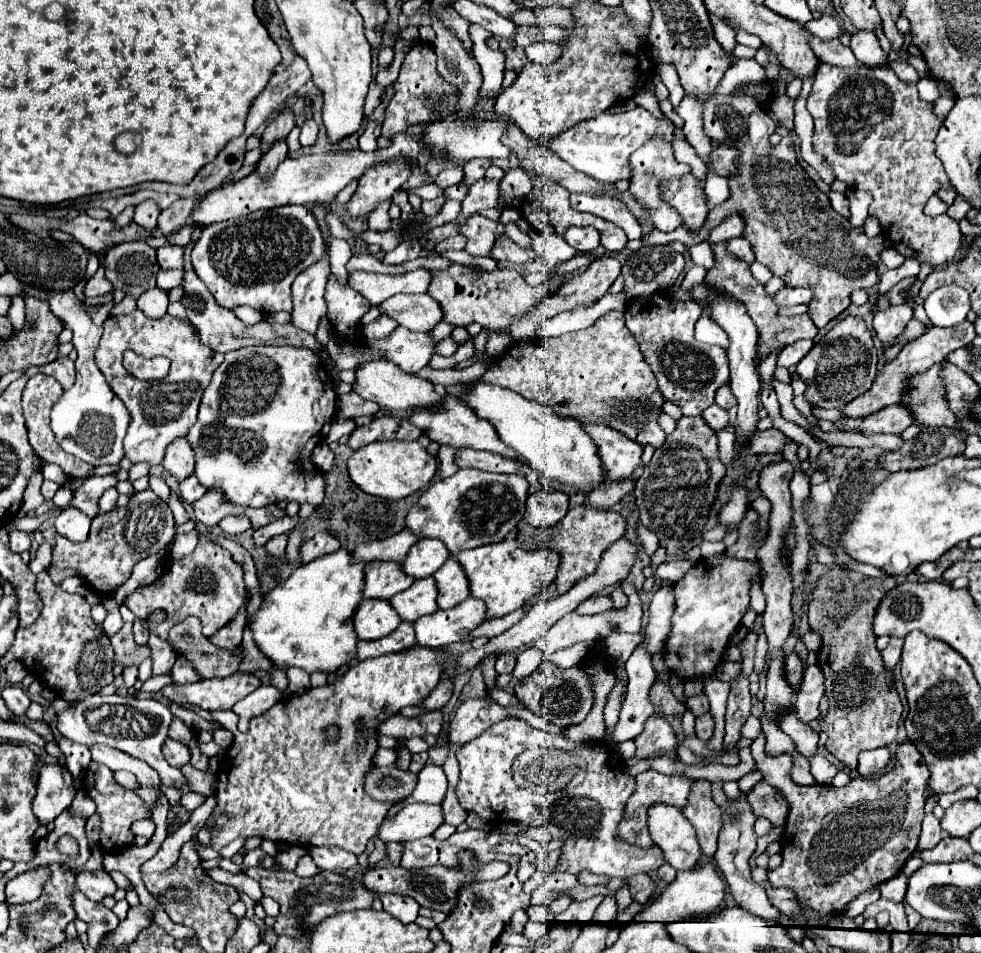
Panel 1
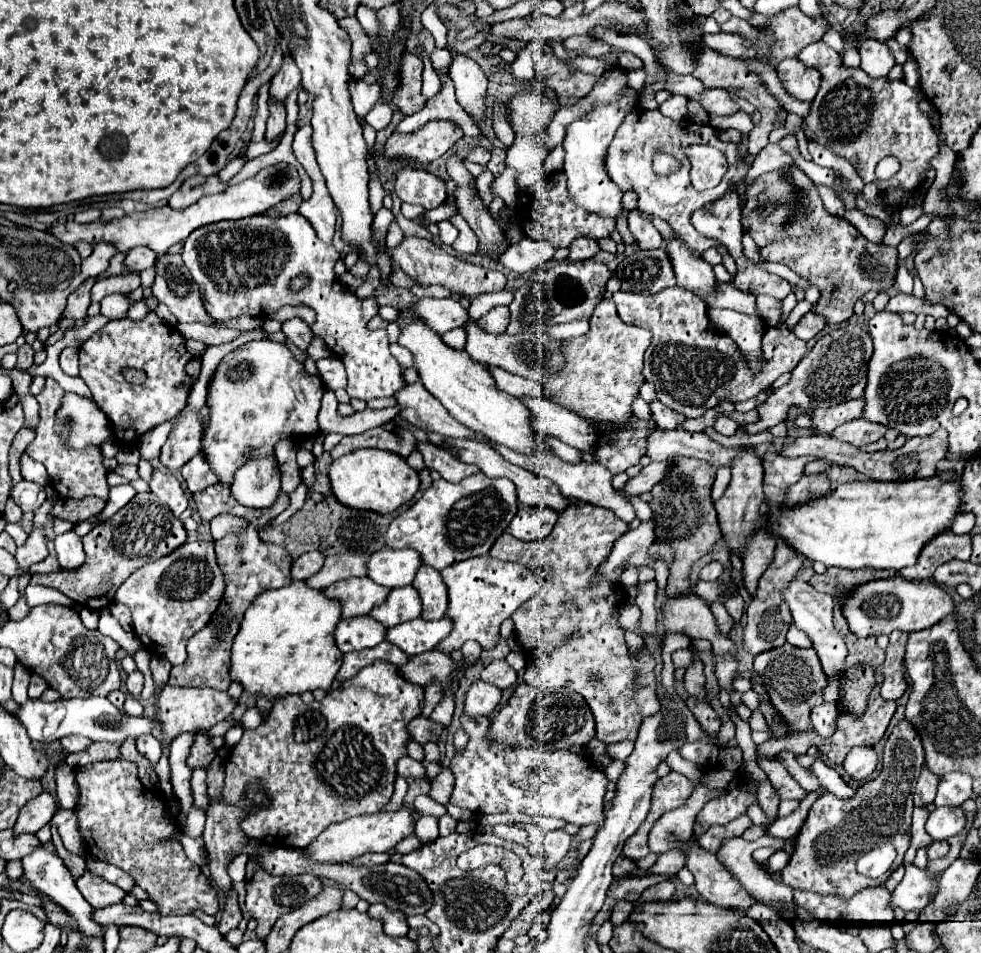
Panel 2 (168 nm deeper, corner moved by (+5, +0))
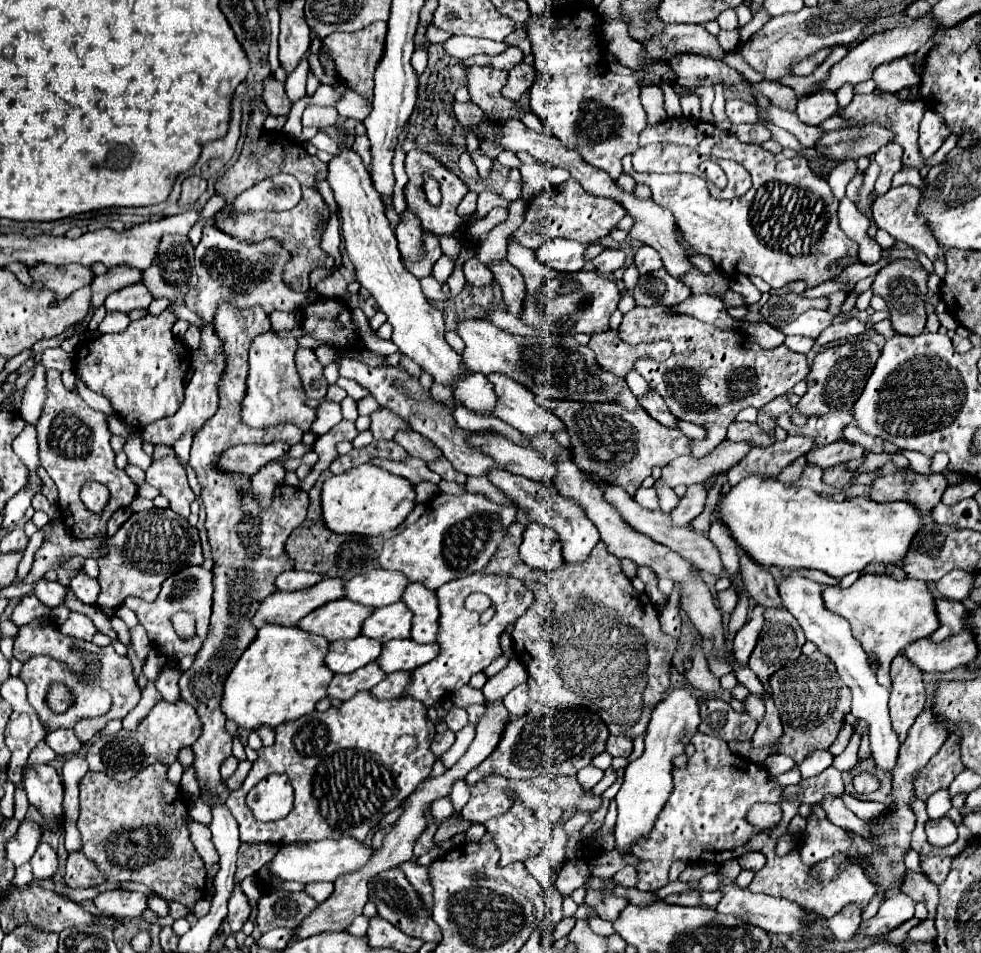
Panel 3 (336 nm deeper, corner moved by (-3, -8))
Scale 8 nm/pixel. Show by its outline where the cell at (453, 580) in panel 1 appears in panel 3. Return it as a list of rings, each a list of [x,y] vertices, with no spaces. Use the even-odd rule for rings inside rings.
[[[412,582],[406,586],[402,600],[414,612],[412,638],[422,644],[434,642],[438,636],[438,618],[440,618],[436,592],[426,588],[424,584]]]

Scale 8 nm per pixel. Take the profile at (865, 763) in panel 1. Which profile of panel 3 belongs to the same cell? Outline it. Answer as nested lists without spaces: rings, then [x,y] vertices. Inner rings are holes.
[[[860,772],[858,776],[854,776],[854,788],[858,794],[870,794],[878,790],[878,786],[880,786],[880,780],[872,772]]]

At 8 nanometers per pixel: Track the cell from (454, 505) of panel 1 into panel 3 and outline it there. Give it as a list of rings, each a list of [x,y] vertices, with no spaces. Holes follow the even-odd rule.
[[[438,494],[426,512],[410,526],[406,526],[400,534],[384,542],[382,554],[378,558],[380,566],[386,570],[400,570],[406,574],[410,582],[422,582],[424,586],[438,590],[442,584],[482,572],[490,558],[494,556],[496,548],[500,546],[502,538],[506,536],[506,528],[516,522],[516,506],[514,504],[498,504],[486,498],[484,494],[462,494],[462,496],[448,496]]]

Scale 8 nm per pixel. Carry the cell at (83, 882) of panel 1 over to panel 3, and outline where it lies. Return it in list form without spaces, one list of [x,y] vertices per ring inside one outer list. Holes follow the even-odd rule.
[[[106,890],[92,900],[98,914],[136,918],[146,910],[146,896],[140,892],[126,890]]]

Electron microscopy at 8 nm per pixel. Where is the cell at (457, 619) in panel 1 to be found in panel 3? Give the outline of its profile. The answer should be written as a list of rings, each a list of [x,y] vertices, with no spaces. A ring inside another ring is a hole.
[[[412,638],[406,640],[388,640],[382,646],[382,654],[378,656],[378,664],[382,670],[396,672],[396,670],[414,670],[426,662],[430,662],[434,656],[438,656],[440,646],[436,642],[432,644],[418,644]]]

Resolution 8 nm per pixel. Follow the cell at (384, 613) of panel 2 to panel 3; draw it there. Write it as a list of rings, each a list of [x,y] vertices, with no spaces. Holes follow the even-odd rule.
[[[404,602],[388,604],[376,608],[374,614],[364,622],[362,634],[380,640],[382,644],[392,638],[410,638],[412,628],[412,612]]]

